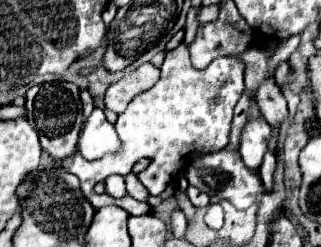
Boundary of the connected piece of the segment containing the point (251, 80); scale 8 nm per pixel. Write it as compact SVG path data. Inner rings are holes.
M289 37L285 41L279 43L269 43L265 49L247 49L239 55L233 55L235 59L241 59L247 67L245 71L245 89L251 95L249 99L249 121L253 121L255 117L261 117L261 111L257 107L255 101L255 93L259 89L259 85L263 85L263 81L273 79L275 77L275 69L289 61L289 57L293 55L293 51L299 47L299 37Z

